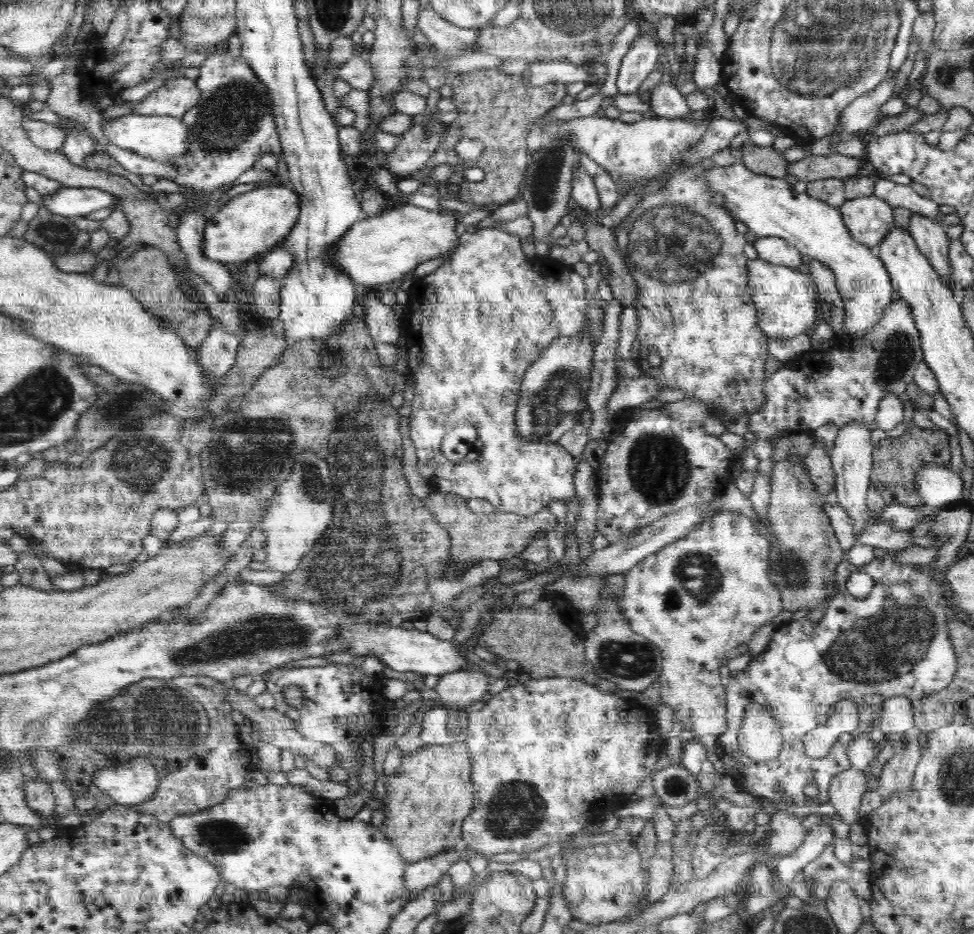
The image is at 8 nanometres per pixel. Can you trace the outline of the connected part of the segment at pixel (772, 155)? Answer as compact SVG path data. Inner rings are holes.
M750 137L745 140L742 148L742 164L756 175L767 175L771 178L785 178L788 176L786 167L788 160L774 149L758 146Z

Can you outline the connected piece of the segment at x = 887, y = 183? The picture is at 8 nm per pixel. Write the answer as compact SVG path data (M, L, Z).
M890 179L878 180L874 184L873 195L886 201L893 209L906 208L913 214L928 217L944 226L944 215L940 213L940 204L932 201L931 198L919 196L909 185L896 184Z

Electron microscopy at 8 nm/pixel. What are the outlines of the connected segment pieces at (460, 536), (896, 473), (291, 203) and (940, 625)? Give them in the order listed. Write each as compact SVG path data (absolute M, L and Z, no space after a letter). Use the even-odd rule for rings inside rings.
M433 491L428 499L422 500L424 508L431 514L450 537L449 558L451 563L470 565L481 560L498 560L511 557L524 550L524 547L540 531L557 532L558 517L548 507L538 510L532 516L504 513L496 510L490 514L474 514L467 505L467 499L455 494L440 494Z
M915 426L912 429L905 428L903 435L898 438L886 437L880 440L880 445L873 450L870 482L887 505L903 504L912 508L922 506L922 499L915 491L915 476L924 465L949 466L952 451L950 451L947 436L948 434L941 429L931 431Z
M289 185L258 187L234 196L206 221L204 249L206 258L232 264L248 262L256 254L276 248L289 236L300 214L300 196Z
M886 550L884 558L875 558L870 564L854 566L842 561L836 569L836 584L839 593L829 600L822 619L813 622L808 617L795 621L781 621L773 634L769 646L756 660L737 676L724 682L727 693L727 730L716 738L717 755L724 763L725 774L730 776L741 792L760 797L775 803L795 803L796 806L816 807L829 802L828 791L835 774L850 770L852 767L846 756L846 744L851 739L869 732L876 713L880 713L884 701L893 697L906 697L915 702L923 696L945 690L956 676L958 658L947 633L950 599L944 581L920 573L914 565L898 565L894 562L896 550ZM864 571L874 579L870 594L856 598L846 588L846 580L853 572ZM848 700L858 707L858 729L833 744L826 758L810 759L806 757L804 736L824 725L835 710L836 702ZM760 704L768 707L780 725L783 747L780 754L772 760L754 761L746 756L738 742L738 734L748 706ZM814 783L818 787L818 796L806 796L804 788Z

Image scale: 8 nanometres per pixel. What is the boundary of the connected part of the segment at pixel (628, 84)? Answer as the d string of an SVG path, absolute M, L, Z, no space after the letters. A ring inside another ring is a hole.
M654 32L638 35L622 57L617 76L618 94L634 94L656 64L663 60L660 41Z

